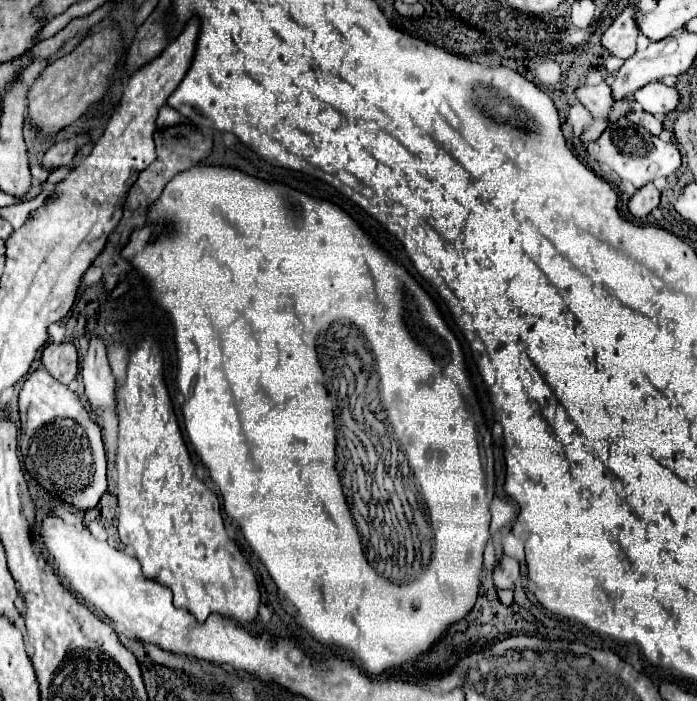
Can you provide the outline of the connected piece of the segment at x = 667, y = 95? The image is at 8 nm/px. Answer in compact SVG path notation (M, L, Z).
M660 82L642 86L640 90L634 92L634 100L648 112L654 116L664 116L670 110L674 110L680 104L680 96L674 88L664 86Z

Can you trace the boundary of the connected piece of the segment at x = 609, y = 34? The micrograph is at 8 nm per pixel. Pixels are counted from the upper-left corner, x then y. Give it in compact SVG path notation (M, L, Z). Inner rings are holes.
M628 6L602 34L602 46L610 52L610 56L626 60L636 52L636 38L638 38L638 28L634 12Z

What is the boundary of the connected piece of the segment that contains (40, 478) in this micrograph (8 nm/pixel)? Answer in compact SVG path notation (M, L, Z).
M38 368L24 382L18 396L18 414L20 414L20 458L28 474L56 500L76 506L78 510L94 508L102 494L106 492L106 454L102 444L102 430L86 416L86 406L82 400L64 384L54 380L46 368Z

